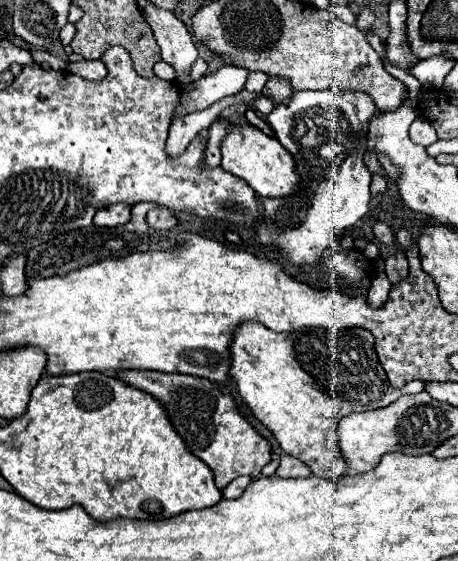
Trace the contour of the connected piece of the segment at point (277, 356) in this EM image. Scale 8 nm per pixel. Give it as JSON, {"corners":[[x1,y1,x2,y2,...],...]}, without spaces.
{"corners":[[244,321,232,335,230,353,230,379,250,413,270,429,282,451,304,461,314,475,328,481,338,481,346,473,338,439,334,441,334,425,338,427,342,417,380,409,406,393,426,389,422,381,412,381,404,389,394,389,388,383,374,349,374,335,368,329,334,333,324,327,310,327,292,331,290,337,262,327,258,321]]}

